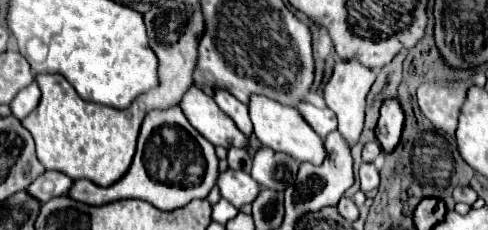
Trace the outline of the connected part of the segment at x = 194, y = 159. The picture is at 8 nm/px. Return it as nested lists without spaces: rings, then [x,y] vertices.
[[[176,104],[172,108],[150,110],[146,114],[142,128],[140,128],[138,148],[136,148],[132,166],[118,182],[102,188],[102,186],[92,184],[90,180],[76,180],[72,192],[68,192],[68,194],[74,200],[86,202],[86,204],[108,204],[108,202],[116,202],[116,200],[124,200],[124,198],[140,198],[140,200],[150,202],[152,206],[156,206],[160,210],[176,210],[194,198],[206,198],[208,192],[212,190],[212,186],[216,184],[216,178],[218,178],[218,156],[214,152],[214,146],[208,140],[204,140],[204,136],[200,136],[200,132],[196,132],[192,128],[192,124],[184,116],[182,108]]]

